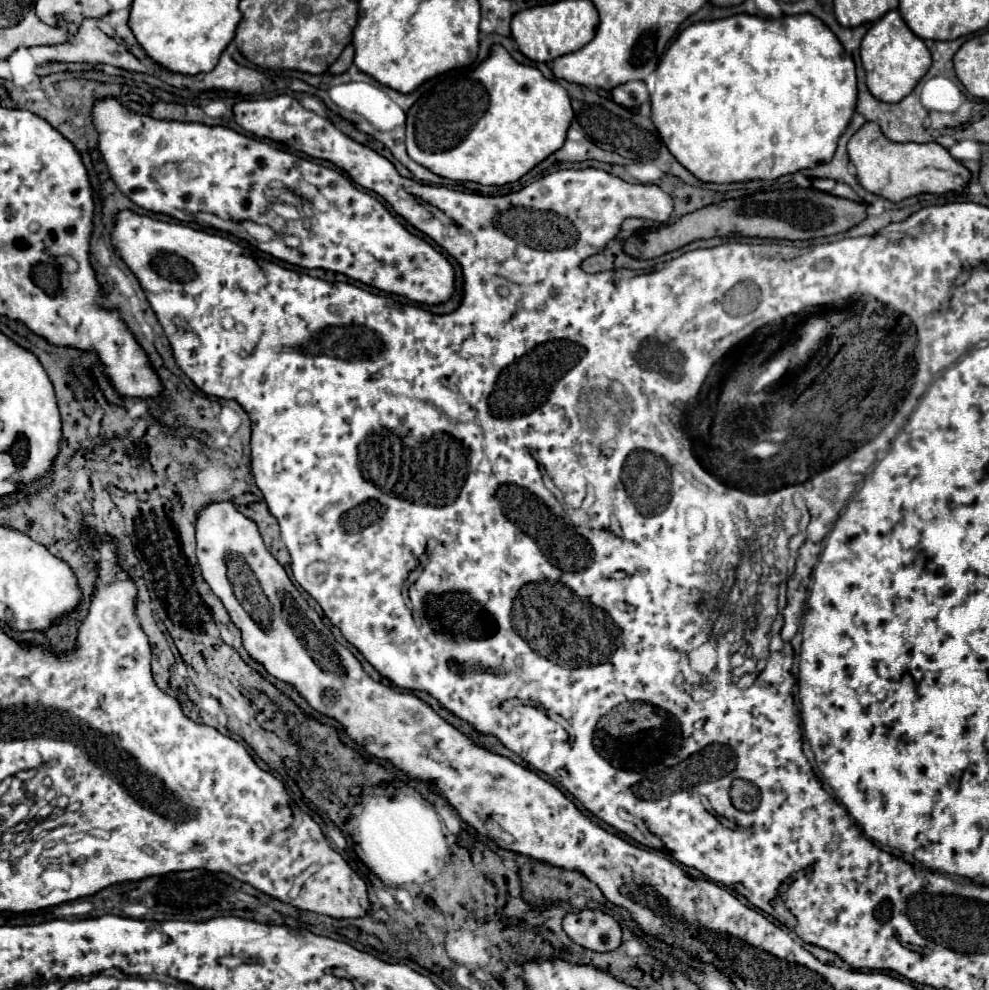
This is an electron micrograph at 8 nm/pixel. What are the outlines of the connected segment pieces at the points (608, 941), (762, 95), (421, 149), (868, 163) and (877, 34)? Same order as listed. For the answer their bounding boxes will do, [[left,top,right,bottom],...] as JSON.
[[563,909,621,951],[651,15,857,183],[407,45,573,185],[847,123,971,203],[861,9,931,103]]

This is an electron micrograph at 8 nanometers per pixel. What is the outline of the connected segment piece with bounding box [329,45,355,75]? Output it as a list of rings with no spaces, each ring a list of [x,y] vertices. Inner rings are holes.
[[[347,45],[345,49],[343,49],[343,53],[337,57],[337,61],[329,67],[329,73],[333,73],[333,75],[339,75],[339,73],[345,73],[351,65],[353,65],[353,55],[355,55],[355,51],[353,51],[353,45]]]

